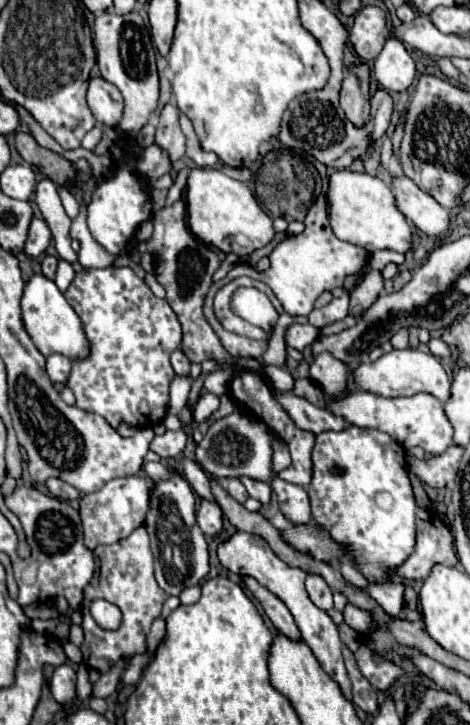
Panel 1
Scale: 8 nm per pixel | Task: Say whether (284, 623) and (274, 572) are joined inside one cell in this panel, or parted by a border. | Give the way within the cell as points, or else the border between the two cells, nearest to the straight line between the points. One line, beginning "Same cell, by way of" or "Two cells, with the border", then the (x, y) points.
Two cells, with the border (247, 576), (256, 579), (262, 587), (266, 587), (268, 591), (271, 591), (286, 604), (290, 613), (294, 616), (298, 629), (302, 632), (303, 642)

